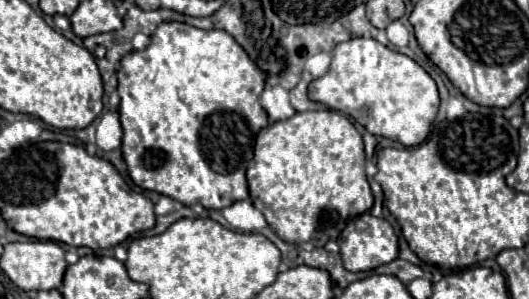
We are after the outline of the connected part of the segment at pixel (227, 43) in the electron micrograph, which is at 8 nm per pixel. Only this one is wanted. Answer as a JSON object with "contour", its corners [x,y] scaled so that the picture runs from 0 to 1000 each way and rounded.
{"contour":[[[304,77],[297,104],[285,117],[285,144],[270,171],[248,171],[229,197],[229,224],[221,237],[221,311],[229,324],[225,344],[225,391],[229,391],[229,425],[233,425],[233,532],[244,565],[244,592],[251,599],[255,619],[267,632],[297,639],[304,652],[316,652],[323,666],[342,672],[346,686],[372,686],[380,679],[388,699],[422,699],[444,672],[471,666],[471,632],[463,605],[463,572],[471,538],[478,532],[478,492],[482,492],[482,458],[486,445],[509,418],[501,365],[490,351],[490,318],[501,291],[501,244],[471,197],[471,184],[459,171],[459,157],[422,97],[399,97],[384,104],[350,77]]]}

